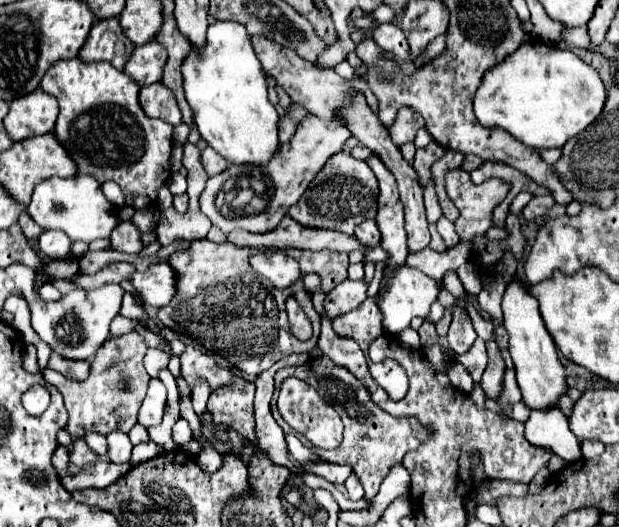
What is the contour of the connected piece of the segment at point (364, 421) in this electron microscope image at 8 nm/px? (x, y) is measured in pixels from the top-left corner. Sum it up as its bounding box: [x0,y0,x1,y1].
[301,356,433,498]

